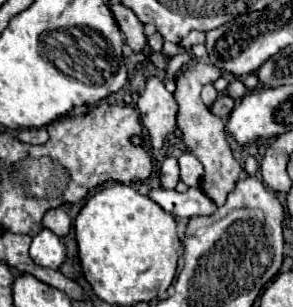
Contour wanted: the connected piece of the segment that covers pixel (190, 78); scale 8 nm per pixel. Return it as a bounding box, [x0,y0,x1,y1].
[174,62,242,206]

